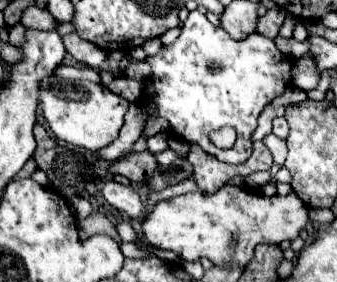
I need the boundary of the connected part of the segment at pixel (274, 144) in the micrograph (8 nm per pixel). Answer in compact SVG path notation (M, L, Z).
M267 134L267 136L263 138L263 144L271 150L273 160L275 160L277 164L283 164L283 162L285 162L287 146L285 146L285 142L283 142L283 140L279 140L279 138L277 138L277 136L273 136L273 134Z

